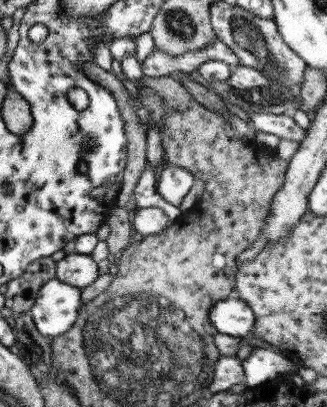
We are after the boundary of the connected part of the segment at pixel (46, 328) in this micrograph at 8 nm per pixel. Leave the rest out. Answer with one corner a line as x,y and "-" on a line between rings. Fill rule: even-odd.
53,278
38,289
29,315
40,335
54,338
71,328
80,309
80,288

